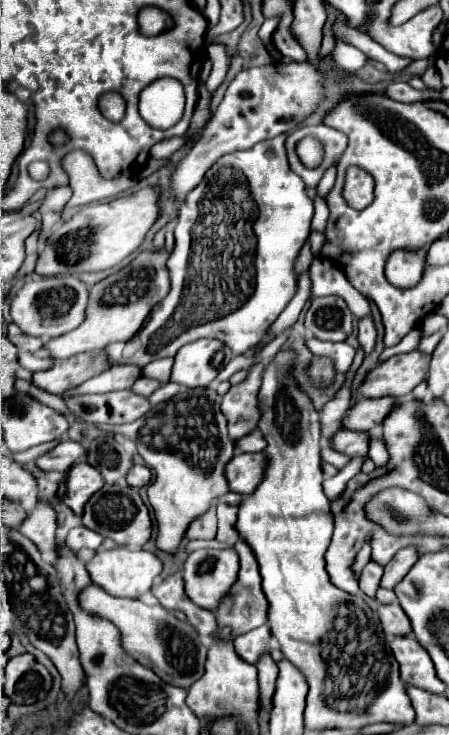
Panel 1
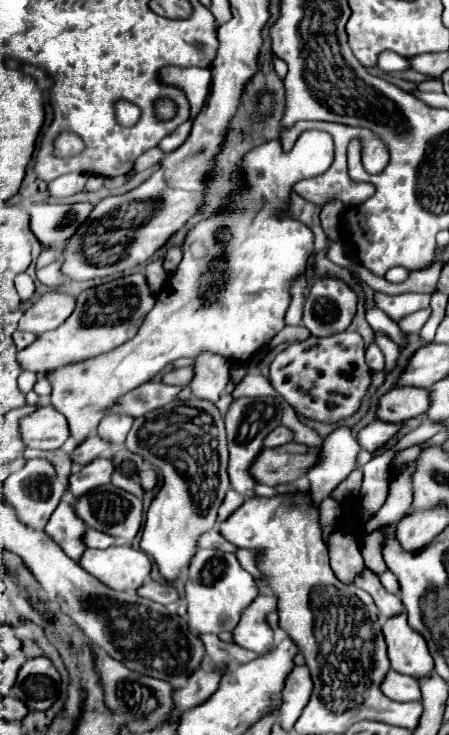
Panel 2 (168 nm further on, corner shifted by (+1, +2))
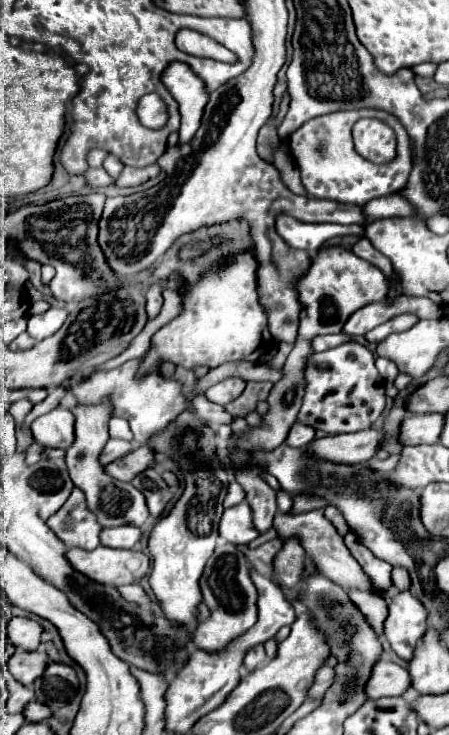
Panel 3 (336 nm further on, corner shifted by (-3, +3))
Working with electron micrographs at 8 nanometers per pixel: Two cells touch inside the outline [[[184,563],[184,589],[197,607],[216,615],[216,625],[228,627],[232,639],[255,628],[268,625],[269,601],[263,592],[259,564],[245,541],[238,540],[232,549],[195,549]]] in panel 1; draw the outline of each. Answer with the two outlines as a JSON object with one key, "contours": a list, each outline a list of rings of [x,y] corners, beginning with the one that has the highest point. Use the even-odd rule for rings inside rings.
{"contours":[[[[238,540],[232,549],[237,551],[240,559],[240,569],[237,582],[229,591],[227,600],[221,601],[216,613],[216,625],[220,628],[228,627],[232,631],[232,639],[249,632],[255,628],[268,625],[269,601],[263,592],[262,578],[259,573],[259,564],[251,551],[251,547],[245,541]]],[[[195,549],[184,563],[182,578],[184,589],[197,607],[216,615],[221,601],[227,600],[229,591],[237,582],[240,559],[234,549]]]]}

